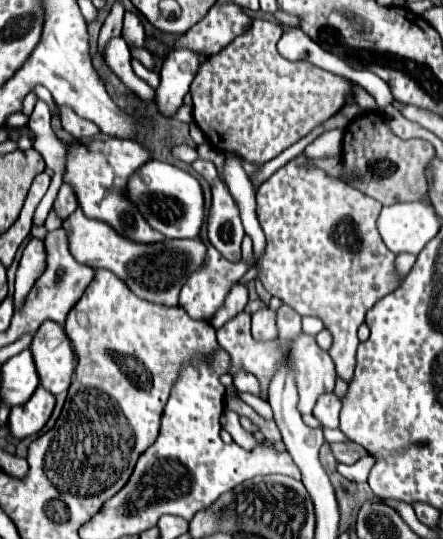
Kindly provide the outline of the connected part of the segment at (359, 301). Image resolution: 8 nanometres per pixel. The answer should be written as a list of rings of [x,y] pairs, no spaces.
[[[303,156],[287,162],[257,190],[257,220],[267,240],[263,254],[255,262],[257,278],[271,296],[281,298],[299,314],[317,316],[323,320],[325,328],[329,328],[333,334],[329,354],[337,366],[337,376],[345,382],[351,382],[353,378],[355,350],[359,346],[357,328],[365,322],[367,310],[399,286],[399,278],[393,268],[395,254],[385,250],[385,244],[377,234],[379,212],[381,202],[339,178],[327,176],[323,170],[305,166]]]

